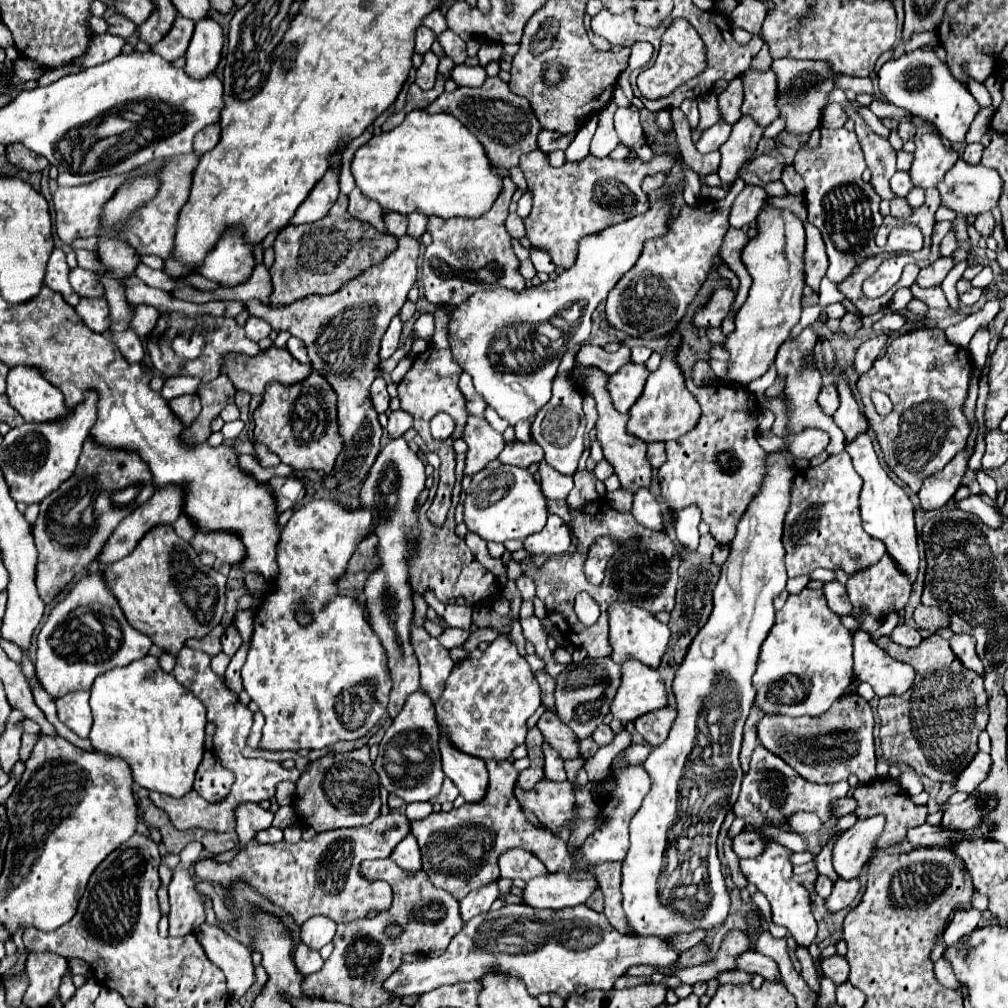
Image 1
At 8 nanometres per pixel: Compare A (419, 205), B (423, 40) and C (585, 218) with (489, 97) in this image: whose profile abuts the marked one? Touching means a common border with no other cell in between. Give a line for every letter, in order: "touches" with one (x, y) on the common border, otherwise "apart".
A: touches (467, 129)
B: apart
C: touches (525, 153)

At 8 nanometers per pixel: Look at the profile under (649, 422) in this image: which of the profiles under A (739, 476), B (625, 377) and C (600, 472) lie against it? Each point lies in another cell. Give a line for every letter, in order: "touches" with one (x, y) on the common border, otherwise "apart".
A: touches (699, 414)
B: touches (641, 393)
C: apart

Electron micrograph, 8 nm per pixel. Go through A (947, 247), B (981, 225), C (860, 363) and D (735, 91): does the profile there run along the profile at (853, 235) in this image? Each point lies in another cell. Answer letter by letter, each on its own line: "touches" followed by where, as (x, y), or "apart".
A: apart
B: apart
C: apart
D: apart

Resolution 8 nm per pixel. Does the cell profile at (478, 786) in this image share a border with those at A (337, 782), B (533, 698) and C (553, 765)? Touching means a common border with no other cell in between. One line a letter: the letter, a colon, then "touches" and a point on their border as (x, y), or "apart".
A: apart
B: touches (462, 750)
C: apart

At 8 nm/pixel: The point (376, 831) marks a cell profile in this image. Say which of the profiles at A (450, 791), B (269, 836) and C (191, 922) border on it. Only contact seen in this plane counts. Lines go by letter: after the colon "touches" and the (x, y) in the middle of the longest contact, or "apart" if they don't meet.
A: apart
B: touches (267, 843)
C: touches (192, 868)

